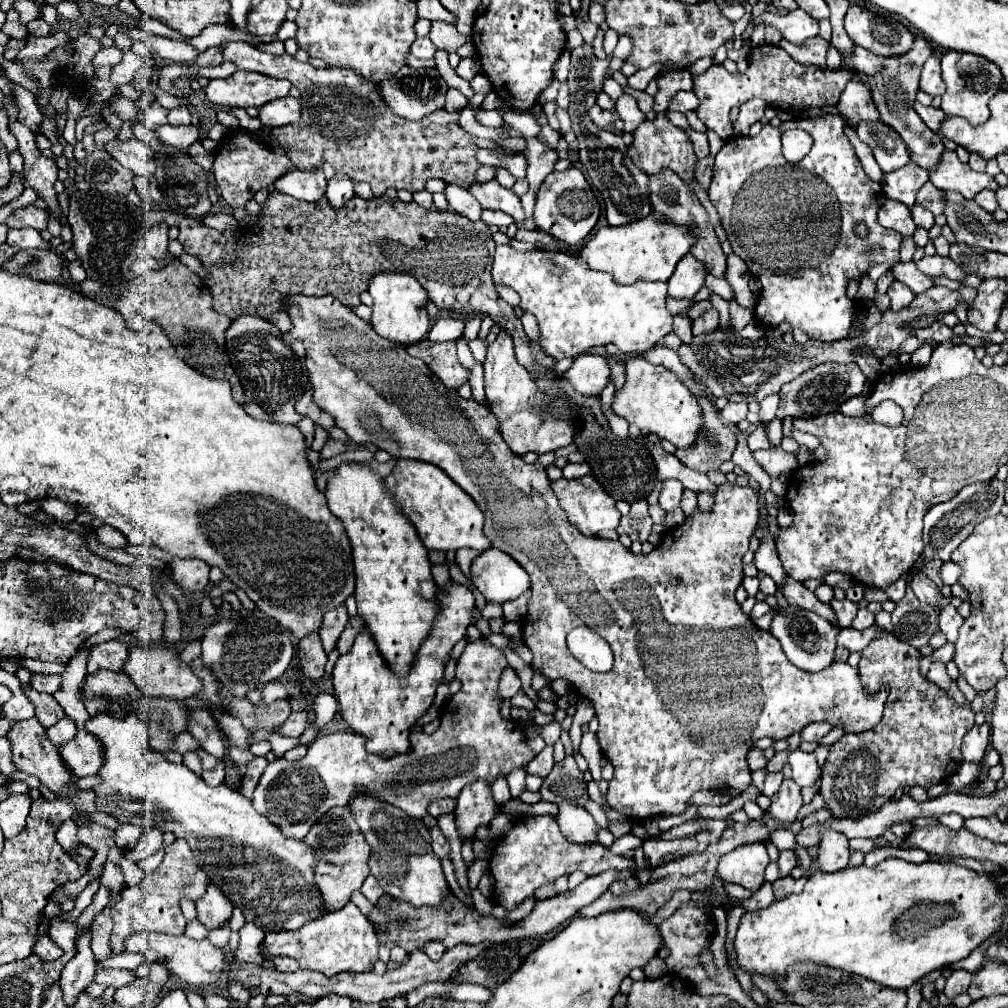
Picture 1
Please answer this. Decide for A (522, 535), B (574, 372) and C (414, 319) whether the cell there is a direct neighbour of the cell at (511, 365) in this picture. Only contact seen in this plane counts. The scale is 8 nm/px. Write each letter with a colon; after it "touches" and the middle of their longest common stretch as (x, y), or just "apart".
A: touches (501, 434)
B: apart
C: apart

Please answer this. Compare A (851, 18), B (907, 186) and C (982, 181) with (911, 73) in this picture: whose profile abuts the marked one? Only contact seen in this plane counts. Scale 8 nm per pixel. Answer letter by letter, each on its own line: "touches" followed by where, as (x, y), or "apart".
A: touches (904, 53)
B: touches (919, 166)
C: touches (938, 163)

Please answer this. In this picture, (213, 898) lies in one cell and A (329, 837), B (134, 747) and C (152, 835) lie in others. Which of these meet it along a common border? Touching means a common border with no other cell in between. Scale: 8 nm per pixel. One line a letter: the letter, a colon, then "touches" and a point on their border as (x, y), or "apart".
A: apart
B: touches (222, 890)
C: apart

